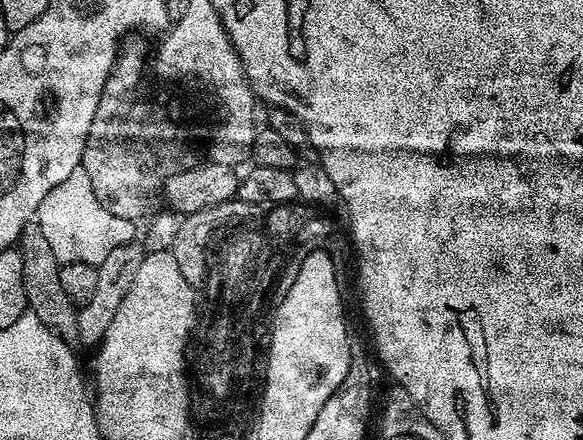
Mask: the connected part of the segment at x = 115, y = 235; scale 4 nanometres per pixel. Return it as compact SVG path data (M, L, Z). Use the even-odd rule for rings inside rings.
M83 167L71 170L71 174L43 202L37 211L35 222L43 230L51 250L55 250L55 258L62 264L83 262L94 266L101 264L115 246L134 243L134 221L119 218L119 214L111 214L99 198L95 198L95 190L91 190L91 178L87 178L87 170Z

